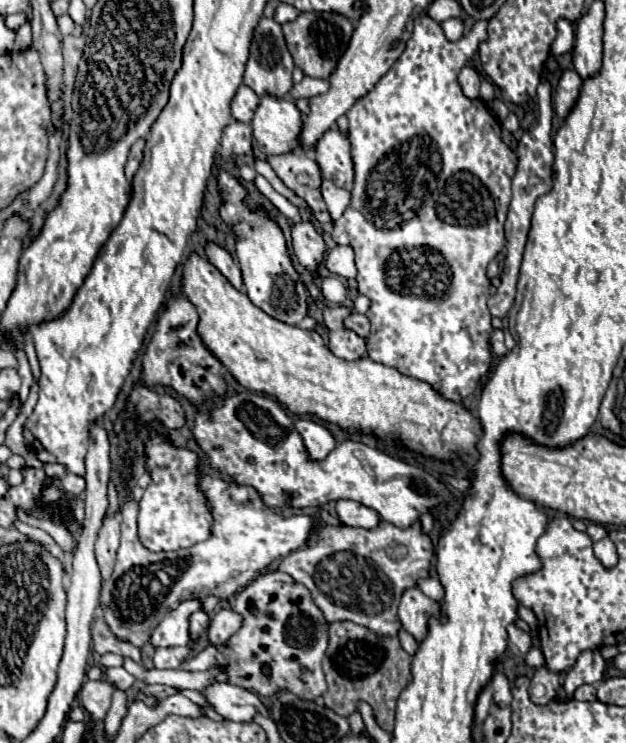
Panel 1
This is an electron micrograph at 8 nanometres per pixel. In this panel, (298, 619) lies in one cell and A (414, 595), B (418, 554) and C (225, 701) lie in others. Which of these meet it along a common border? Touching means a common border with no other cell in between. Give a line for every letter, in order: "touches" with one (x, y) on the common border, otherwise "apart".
A: apart
B: touches (308, 589)
C: touches (244, 688)

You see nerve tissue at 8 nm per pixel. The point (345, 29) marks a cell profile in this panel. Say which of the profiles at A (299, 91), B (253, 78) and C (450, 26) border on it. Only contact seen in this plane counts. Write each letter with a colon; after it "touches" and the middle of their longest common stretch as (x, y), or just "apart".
A: touches (316, 77)
B: touches (286, 45)
C: apart

